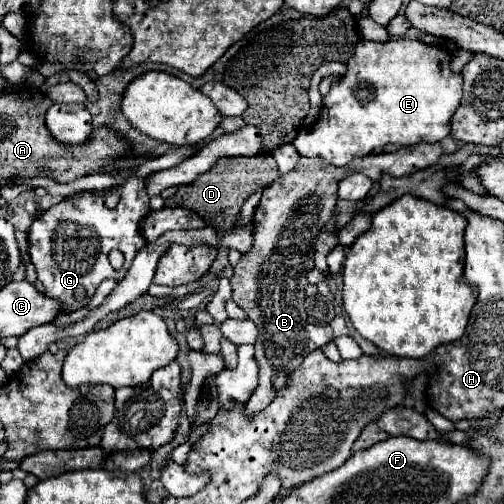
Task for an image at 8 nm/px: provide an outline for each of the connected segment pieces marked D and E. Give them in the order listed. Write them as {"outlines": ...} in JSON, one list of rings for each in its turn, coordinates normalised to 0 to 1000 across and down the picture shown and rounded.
{"outlines":[[[[442,312],[437,313],[429,325],[417,335],[417,339],[397,345],[389,351],[381,363],[373,367],[357,367],[349,387],[337,391],[329,399],[329,407],[349,407],[349,411],[369,411],[385,423],[393,423],[409,446],[425,450],[425,454],[440,454],[444,446],[452,442],[464,442],[484,399],[508,383],[512,375],[524,375],[532,371],[548,351],[552,351],[552,339],[548,339],[548,327],[532,327],[532,319],[524,312],[508,312],[508,315],[496,315],[500,327],[492,327],[492,319],[484,323],[464,323],[464,315],[470,312]]],[[[798,77],[798,93],[754,97],[742,81],[714,81],[706,109],[690,121],[690,141],[679,161],[663,165],[643,194],[637,230],[615,260],[595,264],[579,288],[599,312],[635,312],[655,327],[679,331],[706,312],[734,308],[746,292],[794,288],[813,292],[829,284],[869,284],[893,264],[893,232],[917,196],[917,149],[893,141],[893,105],[841,89],[833,81]]]]}

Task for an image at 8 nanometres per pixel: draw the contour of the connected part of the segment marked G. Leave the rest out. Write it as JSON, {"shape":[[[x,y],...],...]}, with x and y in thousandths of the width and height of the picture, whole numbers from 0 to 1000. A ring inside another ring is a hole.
{"shape":[[[258,351],[246,367],[226,375],[242,387],[226,415],[214,415],[198,387],[171,379],[147,395],[127,395],[123,403],[99,411],[60,450],[56,502],[71,530],[75,558],[91,569],[91,585],[115,593],[131,617],[171,609],[206,554],[242,558],[270,502],[290,490],[290,474],[278,462],[278,438],[298,419],[286,355]],[[222,494],[234,494],[250,506],[242,538],[226,538],[214,522],[214,502]]]}

